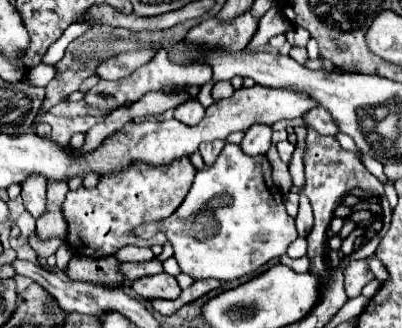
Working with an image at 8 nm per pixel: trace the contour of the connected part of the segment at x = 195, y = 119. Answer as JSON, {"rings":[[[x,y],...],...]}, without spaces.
{"rings":[[[188,100],[188,102],[180,104],[174,112],[176,120],[180,120],[182,124],[190,124],[190,126],[198,124],[202,120],[202,116],[204,116],[204,106],[198,100]]]}

